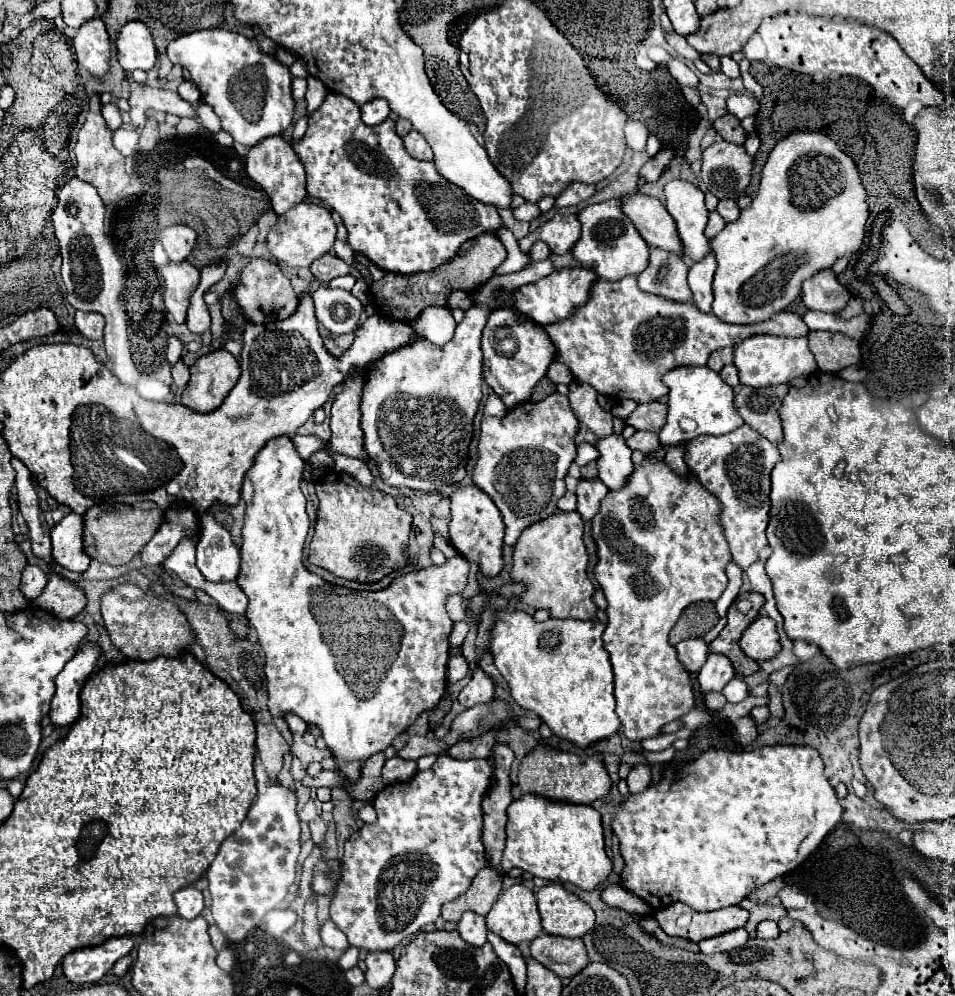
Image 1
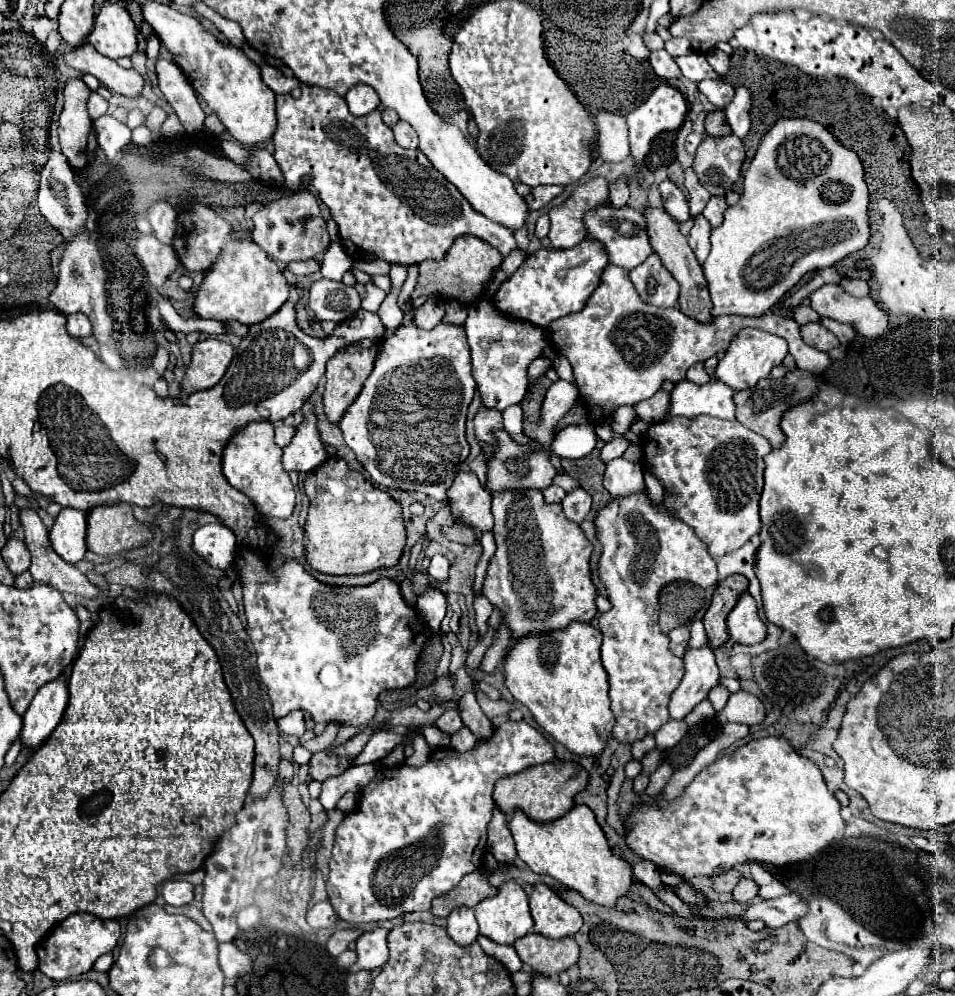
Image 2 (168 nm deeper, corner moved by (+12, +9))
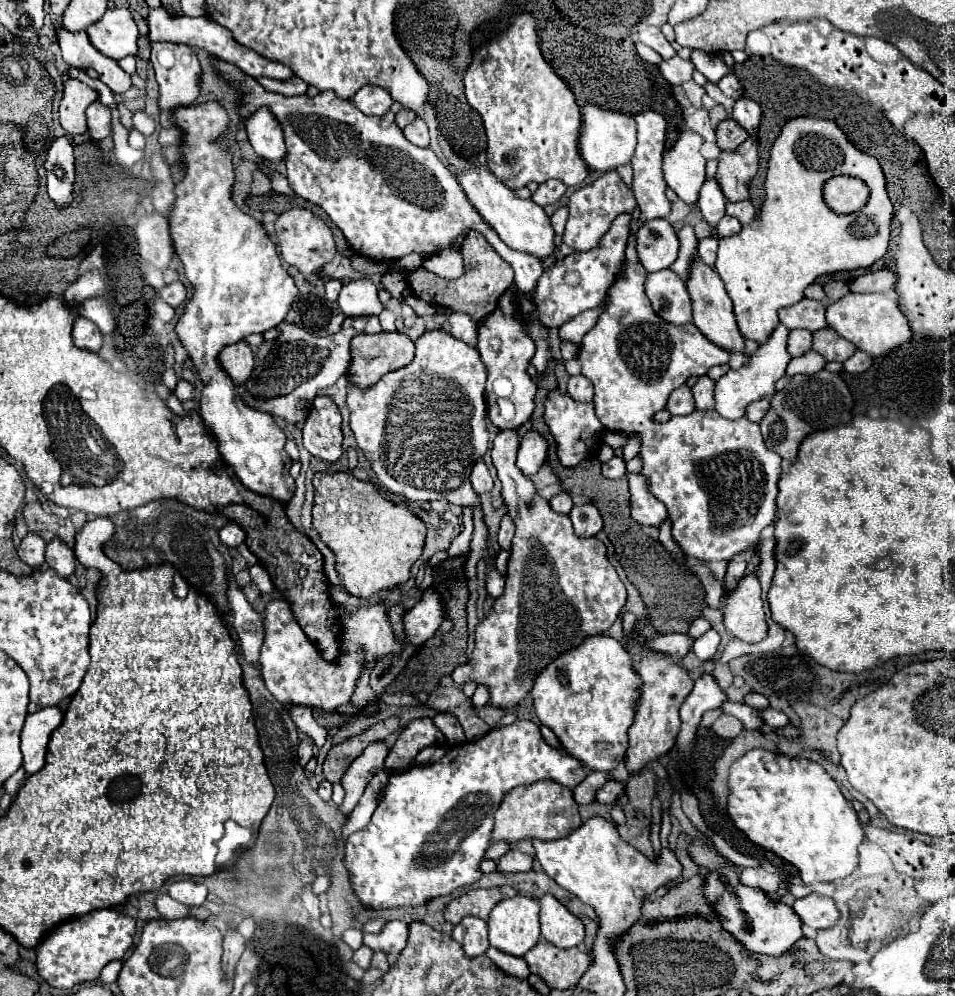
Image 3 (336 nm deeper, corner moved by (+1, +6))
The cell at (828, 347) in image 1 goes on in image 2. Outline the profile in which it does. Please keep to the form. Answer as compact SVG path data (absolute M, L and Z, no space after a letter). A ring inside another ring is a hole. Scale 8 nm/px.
M809 322L809 324L801 326L801 338L811 348L817 348L823 352L829 352L831 348L839 346L837 336L833 332L829 332L827 328L823 328L819 322Z

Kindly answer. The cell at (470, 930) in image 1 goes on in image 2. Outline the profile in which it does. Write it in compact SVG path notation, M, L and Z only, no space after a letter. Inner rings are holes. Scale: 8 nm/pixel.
M455 908L447 918L447 934L455 940L459 946L469 946L477 940L479 928L477 920L471 908Z

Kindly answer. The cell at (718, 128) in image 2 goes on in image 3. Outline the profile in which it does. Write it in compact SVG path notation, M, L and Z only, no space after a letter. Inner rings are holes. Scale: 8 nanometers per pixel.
M730 117L724 119L716 129L716 143L720 149L736 149L746 137L748 133Z

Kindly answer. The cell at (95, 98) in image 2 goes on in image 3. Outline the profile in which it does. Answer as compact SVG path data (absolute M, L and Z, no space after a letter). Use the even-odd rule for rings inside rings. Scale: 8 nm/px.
M94 101L86 111L86 119L88 119L90 137L94 141L102 141L104 137L110 135L110 131L112 131L112 113L104 103Z

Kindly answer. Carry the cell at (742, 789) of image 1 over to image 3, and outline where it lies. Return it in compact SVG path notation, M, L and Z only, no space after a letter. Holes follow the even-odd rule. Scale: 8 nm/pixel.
M752 749L730 767L728 789L730 821L740 827L752 843L792 863L800 871L806 885L848 877L858 867L858 845L864 839L862 825L856 811L852 809L852 803L842 795L836 781L820 763L794 759L766 749Z

